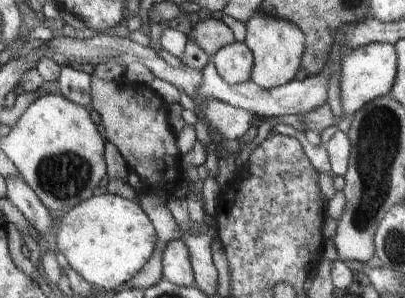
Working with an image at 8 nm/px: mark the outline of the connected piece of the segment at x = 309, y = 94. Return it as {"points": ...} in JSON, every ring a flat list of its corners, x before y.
{"points":[[214,56,210,57,210,62,203,71,205,80,200,88,200,97,198,97,198,99,193,99,197,105,197,109,199,109,196,113,197,122,194,126,197,139,202,141,202,143,205,143,207,147,210,147,212,143,217,142,211,135,209,129,211,125,207,118,207,114,205,113,205,105,211,99,221,99,233,106,247,109,262,119,265,117,278,117,279,115,305,114,326,103,330,74,334,70,333,67,338,69,340,65,341,60,339,63,330,62,327,63,324,70,316,75,307,76,301,81,292,80,290,83,276,88,264,89,263,87,256,85,252,80,238,85,228,83,222,75,220,75,219,69,214,61]]}

